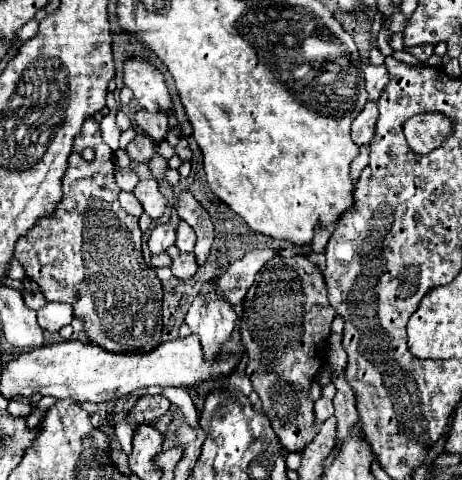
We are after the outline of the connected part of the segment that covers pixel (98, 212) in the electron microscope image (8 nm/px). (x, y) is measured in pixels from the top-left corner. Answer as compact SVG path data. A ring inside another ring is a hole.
M88 120L82 126L82 132L74 138L68 164L70 168L62 180L64 198L58 204L58 212L50 216L50 220L40 220L32 232L18 240L16 260L24 266L26 276L40 286L48 302L70 302L74 306L74 316L84 322L84 332L90 342L108 352L152 352L162 342L162 284L142 258L138 218L126 214L118 204L120 188L112 174L114 156L110 146L104 144L96 120ZM86 146L96 150L94 162L84 162L80 156Z

